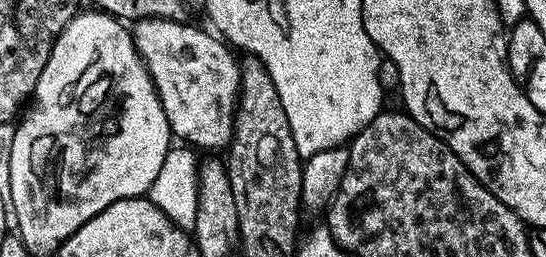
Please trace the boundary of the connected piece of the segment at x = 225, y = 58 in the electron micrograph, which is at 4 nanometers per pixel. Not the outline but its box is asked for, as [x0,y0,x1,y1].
[132,18,241,149]

